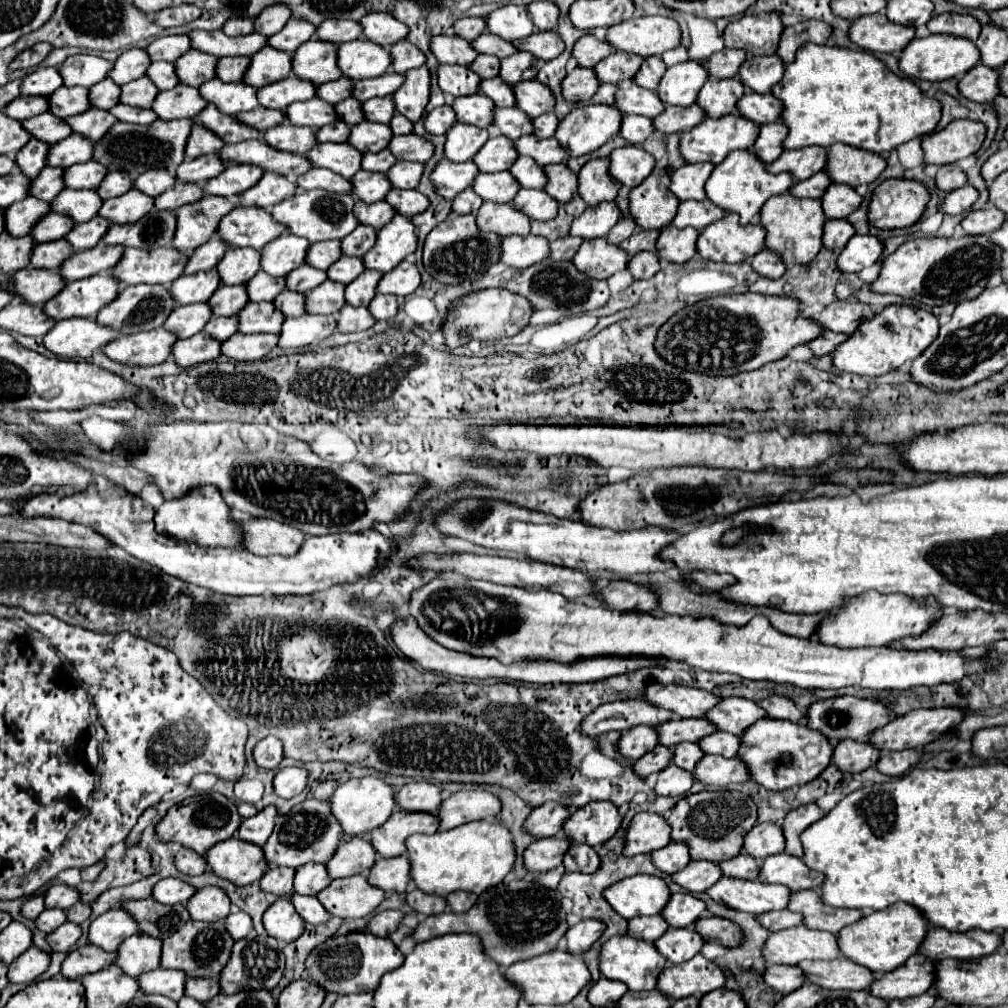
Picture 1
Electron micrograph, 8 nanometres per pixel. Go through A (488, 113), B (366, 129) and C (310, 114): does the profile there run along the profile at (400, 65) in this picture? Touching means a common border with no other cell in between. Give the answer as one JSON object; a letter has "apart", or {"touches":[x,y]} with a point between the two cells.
{"A":"apart","B":"apart","C":"apart"}

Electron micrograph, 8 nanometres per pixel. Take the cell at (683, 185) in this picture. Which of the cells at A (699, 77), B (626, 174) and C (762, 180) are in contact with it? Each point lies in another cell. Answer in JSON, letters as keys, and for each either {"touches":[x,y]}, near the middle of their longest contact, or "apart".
{"A":"apart","B":"apart","C":{"touches":[706,182]}}

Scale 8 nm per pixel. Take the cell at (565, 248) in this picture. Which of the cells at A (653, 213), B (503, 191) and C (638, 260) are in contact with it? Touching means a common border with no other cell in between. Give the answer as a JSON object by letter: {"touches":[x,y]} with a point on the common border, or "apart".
{"A":"apart","B":"apart","C":"apart"}

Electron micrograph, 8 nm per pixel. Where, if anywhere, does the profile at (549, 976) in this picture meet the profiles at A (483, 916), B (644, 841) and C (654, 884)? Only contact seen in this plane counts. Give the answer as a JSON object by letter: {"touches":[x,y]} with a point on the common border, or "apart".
{"A":{"touches":[531,957]},"B":"apart","C":"apart"}

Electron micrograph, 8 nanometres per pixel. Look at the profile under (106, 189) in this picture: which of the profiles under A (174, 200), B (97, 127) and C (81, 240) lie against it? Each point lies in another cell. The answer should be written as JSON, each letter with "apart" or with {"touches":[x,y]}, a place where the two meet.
{"A":"apart","B":"apart","C":"apart"}

